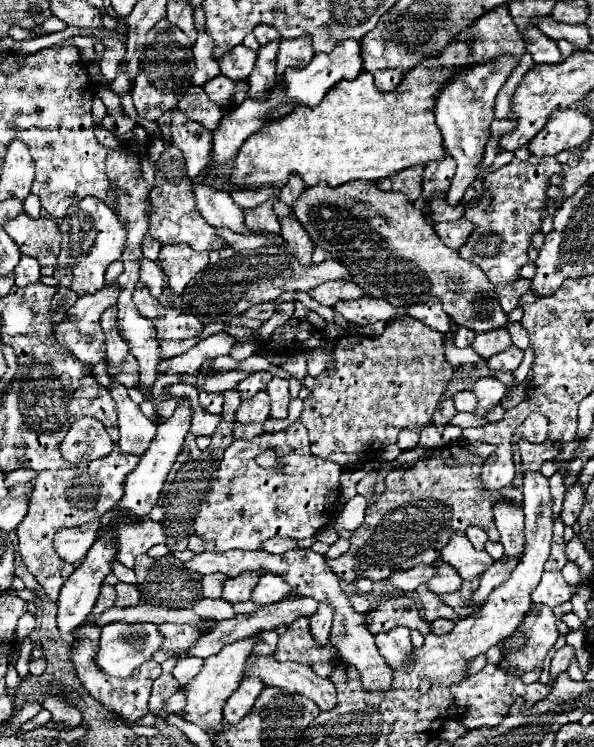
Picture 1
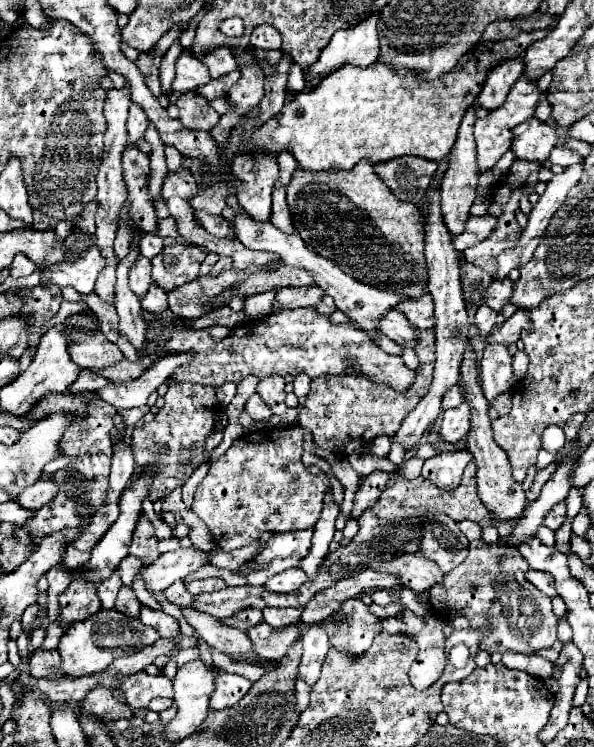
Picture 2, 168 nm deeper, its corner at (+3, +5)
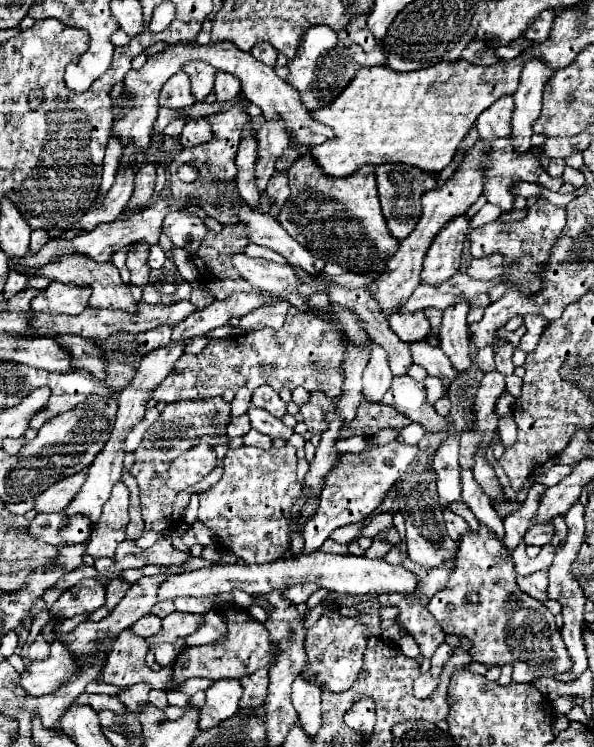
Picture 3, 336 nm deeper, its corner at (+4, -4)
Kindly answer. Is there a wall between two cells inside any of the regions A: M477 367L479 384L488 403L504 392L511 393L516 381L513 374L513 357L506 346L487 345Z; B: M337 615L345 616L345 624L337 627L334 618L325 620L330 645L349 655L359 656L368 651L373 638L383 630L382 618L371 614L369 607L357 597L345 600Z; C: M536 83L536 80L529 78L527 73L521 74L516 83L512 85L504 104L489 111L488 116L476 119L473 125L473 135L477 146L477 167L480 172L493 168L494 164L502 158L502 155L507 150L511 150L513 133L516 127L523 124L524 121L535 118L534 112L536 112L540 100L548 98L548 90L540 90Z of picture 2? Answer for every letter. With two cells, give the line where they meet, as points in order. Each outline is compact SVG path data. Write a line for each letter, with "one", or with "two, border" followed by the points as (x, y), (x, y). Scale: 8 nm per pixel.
A: one
B: one
C: one

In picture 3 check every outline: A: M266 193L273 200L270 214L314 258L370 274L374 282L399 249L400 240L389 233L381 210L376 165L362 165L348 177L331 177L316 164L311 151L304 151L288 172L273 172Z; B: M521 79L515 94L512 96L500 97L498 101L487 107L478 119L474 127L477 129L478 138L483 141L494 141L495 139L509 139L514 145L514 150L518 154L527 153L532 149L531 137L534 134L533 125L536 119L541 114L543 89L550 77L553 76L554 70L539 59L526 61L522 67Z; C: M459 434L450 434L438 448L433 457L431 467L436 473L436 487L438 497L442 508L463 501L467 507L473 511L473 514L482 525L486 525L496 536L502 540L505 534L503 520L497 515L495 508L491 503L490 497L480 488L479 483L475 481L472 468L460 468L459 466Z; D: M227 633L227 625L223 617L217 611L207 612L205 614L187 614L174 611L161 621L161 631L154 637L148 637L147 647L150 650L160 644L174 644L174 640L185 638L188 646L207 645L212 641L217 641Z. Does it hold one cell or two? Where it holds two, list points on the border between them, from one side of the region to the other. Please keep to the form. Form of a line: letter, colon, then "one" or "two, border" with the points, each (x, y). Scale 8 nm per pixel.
A: two, border (288, 172), (289, 194), (281, 205), (276, 215), (277, 217)
B: two, border (512, 96), (513, 106), (510, 117), (511, 130), (509, 138)
C: two, border (460, 468), (459, 498), (461, 500)
D: two, border (203, 614), (200, 625), (184, 637)

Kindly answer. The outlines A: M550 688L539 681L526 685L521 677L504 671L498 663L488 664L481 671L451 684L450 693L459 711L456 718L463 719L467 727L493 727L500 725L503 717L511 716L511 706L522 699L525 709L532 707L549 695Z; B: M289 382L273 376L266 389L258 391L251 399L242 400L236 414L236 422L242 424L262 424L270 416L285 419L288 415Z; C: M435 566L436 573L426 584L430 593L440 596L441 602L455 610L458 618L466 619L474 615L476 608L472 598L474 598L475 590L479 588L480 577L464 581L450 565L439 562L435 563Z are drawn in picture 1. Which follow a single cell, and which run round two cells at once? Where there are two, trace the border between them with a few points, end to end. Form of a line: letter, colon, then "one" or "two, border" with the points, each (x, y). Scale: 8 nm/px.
A: one
B: two, border (265, 390), (269, 398), (270, 415)
C: two, border (462, 580), (457, 590), (439, 595)

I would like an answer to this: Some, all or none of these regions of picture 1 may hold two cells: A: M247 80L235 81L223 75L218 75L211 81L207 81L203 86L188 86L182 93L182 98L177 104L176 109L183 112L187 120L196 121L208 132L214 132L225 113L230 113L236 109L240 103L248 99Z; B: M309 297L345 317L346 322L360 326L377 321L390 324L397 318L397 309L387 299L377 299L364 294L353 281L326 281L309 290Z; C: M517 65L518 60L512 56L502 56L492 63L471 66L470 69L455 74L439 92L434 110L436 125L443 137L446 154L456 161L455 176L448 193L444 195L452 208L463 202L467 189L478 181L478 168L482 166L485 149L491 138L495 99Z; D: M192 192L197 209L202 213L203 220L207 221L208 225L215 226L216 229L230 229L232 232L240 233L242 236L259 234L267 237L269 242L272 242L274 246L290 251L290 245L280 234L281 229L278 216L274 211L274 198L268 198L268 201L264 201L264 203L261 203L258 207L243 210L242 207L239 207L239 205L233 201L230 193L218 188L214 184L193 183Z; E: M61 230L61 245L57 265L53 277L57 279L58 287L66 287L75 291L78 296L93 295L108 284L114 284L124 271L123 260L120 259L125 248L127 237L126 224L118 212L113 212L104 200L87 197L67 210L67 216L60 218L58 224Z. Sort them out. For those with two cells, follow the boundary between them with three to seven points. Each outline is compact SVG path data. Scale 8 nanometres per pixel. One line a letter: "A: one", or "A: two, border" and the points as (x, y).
A: two, border (203, 86), (202, 89), (207, 96), (225, 112)
B: two, border (363, 294), (354, 299), (340, 300), (333, 309)
C: one
D: two, border (244, 210), (243, 222), (248, 228), (265, 229), (279, 234)
E: two, border (119, 259), (115, 260), (105, 270), (103, 276), (107, 284)

